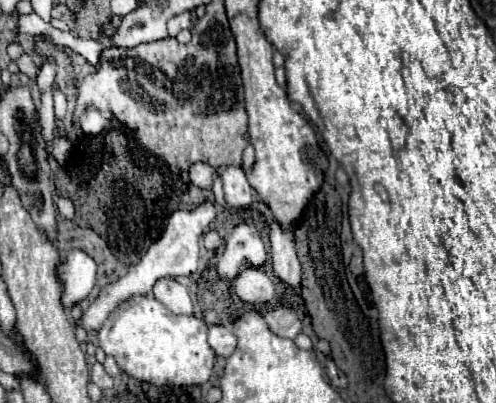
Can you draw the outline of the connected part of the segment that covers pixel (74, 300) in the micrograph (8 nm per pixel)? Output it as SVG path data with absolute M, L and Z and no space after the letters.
M72 250L68 254L68 262L62 262L58 266L58 276L64 282L64 296L62 304L70 308L72 304L78 304L84 300L96 282L96 264L94 260L84 254L82 250Z

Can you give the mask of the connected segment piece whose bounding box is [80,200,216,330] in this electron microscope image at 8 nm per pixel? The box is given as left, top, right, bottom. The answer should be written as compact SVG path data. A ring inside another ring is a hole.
M202 200L194 210L176 210L170 220L168 226L164 230L164 234L160 236L160 240L156 240L146 256L142 256L142 260L134 266L130 266L128 274L118 278L114 284L108 284L100 290L100 296L96 298L96 302L82 314L80 324L86 330L98 330L102 326L102 322L108 318L108 314L122 302L128 300L130 296L136 294L148 294L152 292L152 286L156 280L160 278L178 278L178 276L192 276L198 268L198 254L200 254L200 234L204 232L204 228L208 228L208 224L216 218L216 204L210 200Z

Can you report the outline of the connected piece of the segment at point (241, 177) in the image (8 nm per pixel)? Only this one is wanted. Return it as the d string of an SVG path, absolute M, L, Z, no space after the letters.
M226 166L224 172L220 172L224 182L224 194L226 204L232 208L246 208L252 204L252 186L248 184L248 178L240 166Z

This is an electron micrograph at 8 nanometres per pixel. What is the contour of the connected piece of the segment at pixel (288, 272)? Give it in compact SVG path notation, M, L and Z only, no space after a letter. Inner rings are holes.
M276 222L270 224L270 242L272 242L272 268L274 274L292 288L302 286L302 270L294 248L294 238L290 232L284 232Z

